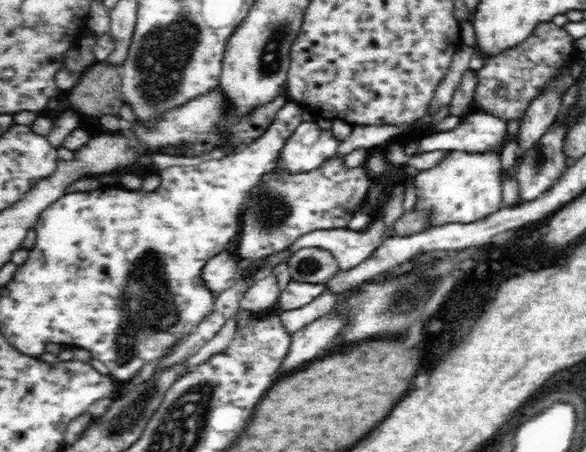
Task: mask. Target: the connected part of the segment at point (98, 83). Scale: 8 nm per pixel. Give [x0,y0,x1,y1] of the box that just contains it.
[69,60,124,117]

